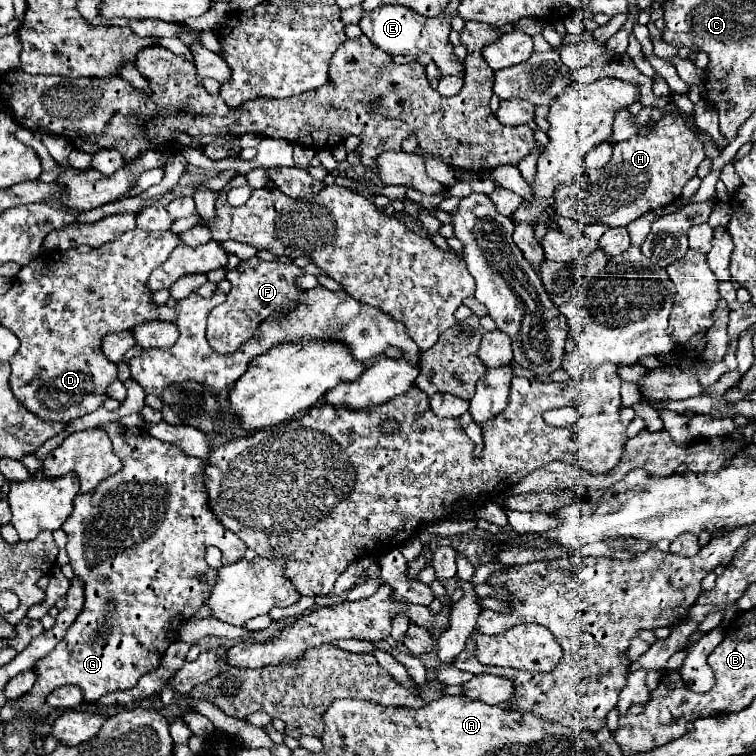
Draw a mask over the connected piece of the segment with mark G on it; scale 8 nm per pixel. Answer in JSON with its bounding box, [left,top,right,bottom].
[20,423,246,711]

